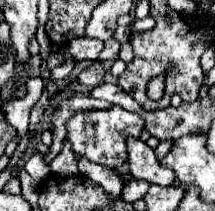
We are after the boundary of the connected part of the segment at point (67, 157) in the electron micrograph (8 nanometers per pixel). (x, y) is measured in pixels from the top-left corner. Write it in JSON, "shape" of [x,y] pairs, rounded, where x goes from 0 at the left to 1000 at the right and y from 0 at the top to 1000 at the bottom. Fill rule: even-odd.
{"shape":[[[298,664],[298,706],[288,706],[288,725],[233,773],[233,801],[242,801],[242,820],[260,820],[260,829],[288,829],[288,839],[326,839],[326,829],[372,829],[372,810],[363,810],[363,782],[353,782],[363,763],[353,763],[353,735],[335,725],[335,706],[326,706],[326,678],[316,664]]]}

